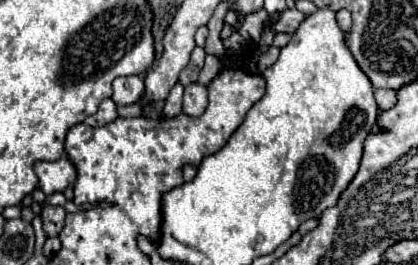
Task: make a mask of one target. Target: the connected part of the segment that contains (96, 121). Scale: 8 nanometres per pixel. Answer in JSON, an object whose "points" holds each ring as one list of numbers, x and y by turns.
{"points":[[108,98,108,100,104,100,104,102,100,104,100,108,98,108,96,114,92,114,92,116,88,116,88,118,84,120,84,124,96,128,96,126,104,126,104,124,116,120,116,118,118,118,118,114,116,114,116,104]]}

